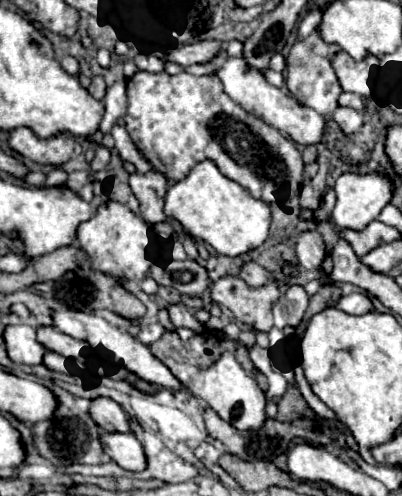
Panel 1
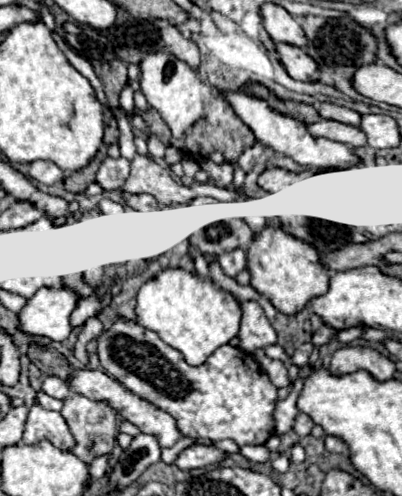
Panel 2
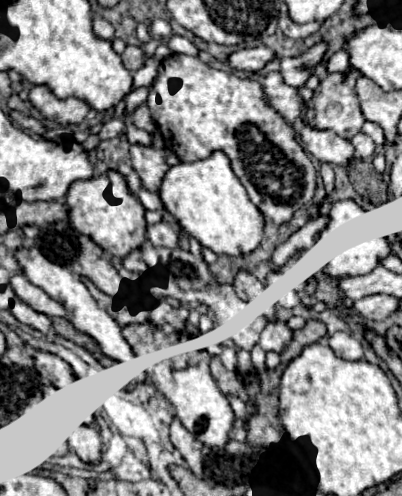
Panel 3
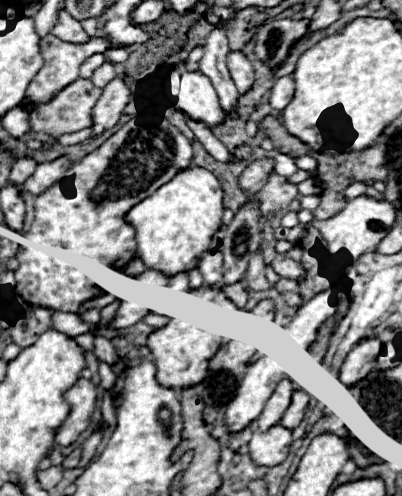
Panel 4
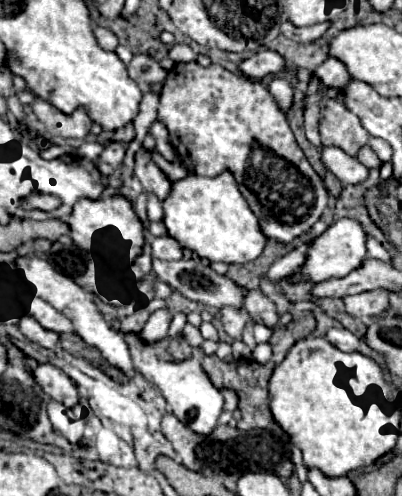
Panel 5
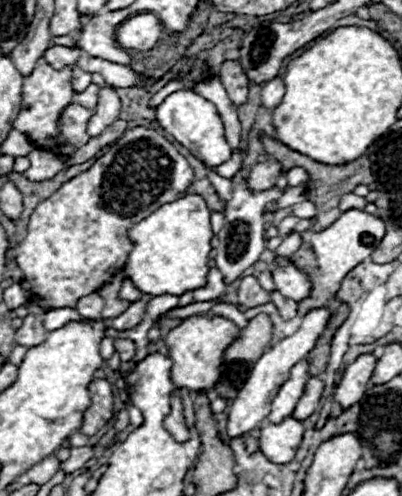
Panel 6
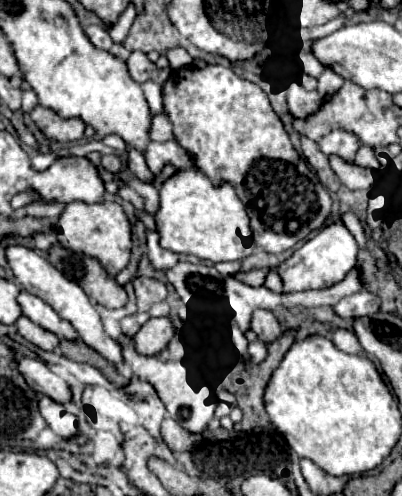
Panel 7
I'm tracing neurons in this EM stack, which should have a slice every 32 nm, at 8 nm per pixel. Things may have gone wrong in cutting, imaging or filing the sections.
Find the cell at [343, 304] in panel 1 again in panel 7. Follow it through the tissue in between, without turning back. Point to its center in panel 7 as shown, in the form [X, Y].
[345, 340]

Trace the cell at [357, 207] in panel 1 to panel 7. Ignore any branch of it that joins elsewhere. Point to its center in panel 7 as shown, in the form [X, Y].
[323, 262]

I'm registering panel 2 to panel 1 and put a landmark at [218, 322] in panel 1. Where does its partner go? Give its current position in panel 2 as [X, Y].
[184, 169]

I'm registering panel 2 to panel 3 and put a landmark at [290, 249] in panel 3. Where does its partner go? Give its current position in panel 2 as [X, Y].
[108, 290]

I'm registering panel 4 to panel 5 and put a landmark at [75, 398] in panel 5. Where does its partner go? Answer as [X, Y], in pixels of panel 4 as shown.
[371, 344]

